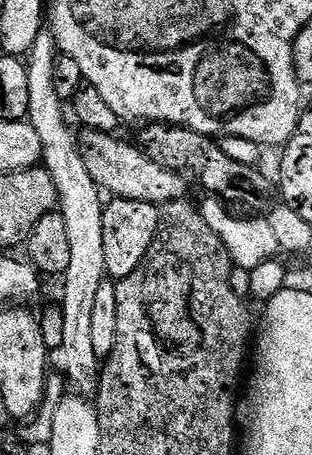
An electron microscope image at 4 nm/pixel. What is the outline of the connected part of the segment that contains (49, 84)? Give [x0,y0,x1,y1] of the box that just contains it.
[25,28,108,396]

